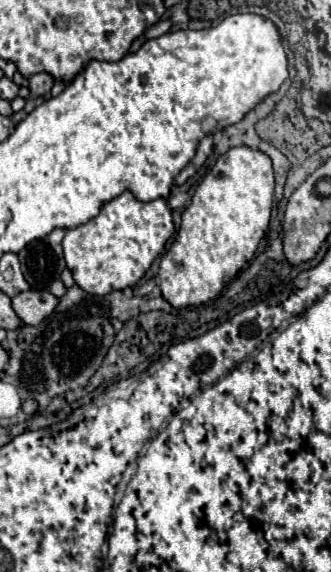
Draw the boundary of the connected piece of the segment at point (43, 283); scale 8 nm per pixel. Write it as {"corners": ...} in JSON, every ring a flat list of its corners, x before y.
{"corners":[[54,229,50,235,26,245,18,253,24,279,32,289,48,289,56,279,60,279,60,273,66,267,62,255,62,237,64,229]]}

